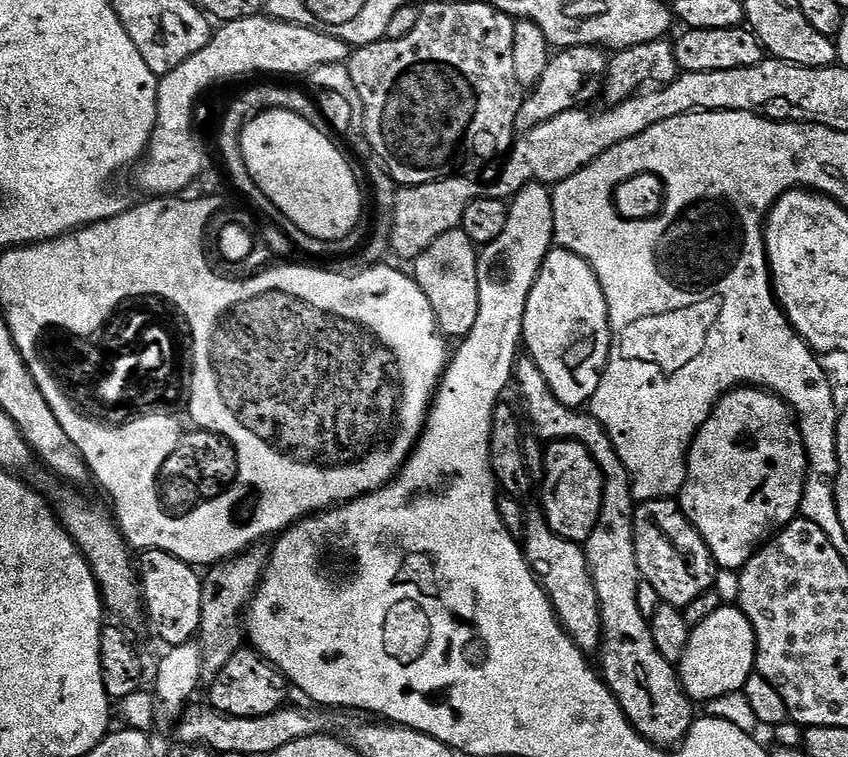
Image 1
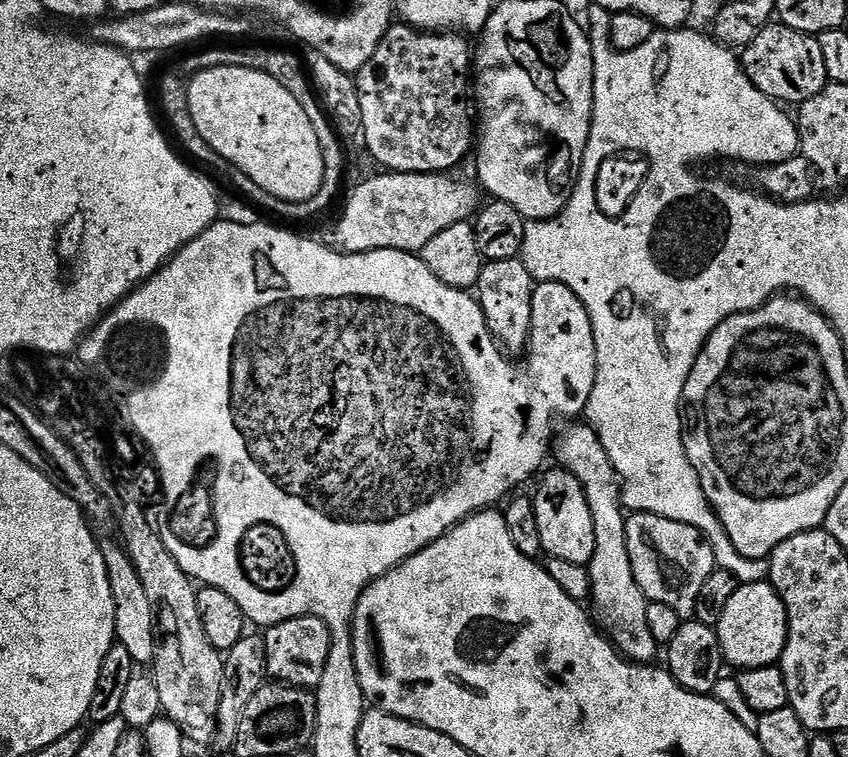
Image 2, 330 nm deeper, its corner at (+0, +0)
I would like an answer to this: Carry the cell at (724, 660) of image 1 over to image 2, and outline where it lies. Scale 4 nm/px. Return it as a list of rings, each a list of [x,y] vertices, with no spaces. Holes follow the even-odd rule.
[[[763,583],[741,584],[734,598],[730,598],[730,603],[726,605],[722,622],[718,622],[715,626],[725,661],[731,667],[733,664],[736,670],[776,664],[786,646],[788,611],[771,583]]]

